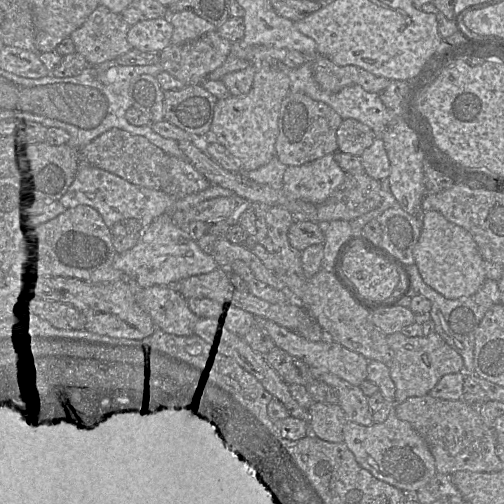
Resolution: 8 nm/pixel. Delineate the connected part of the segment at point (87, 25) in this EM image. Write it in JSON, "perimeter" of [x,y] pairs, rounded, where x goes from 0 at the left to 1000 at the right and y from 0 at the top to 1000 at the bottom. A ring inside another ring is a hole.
{"perimeter":[[[196,8],[167,48],[141,65],[139,75],[149,101],[169,113],[177,131],[192,131],[230,119],[262,97],[252,83],[256,56],[240,28],[228,28]]]}

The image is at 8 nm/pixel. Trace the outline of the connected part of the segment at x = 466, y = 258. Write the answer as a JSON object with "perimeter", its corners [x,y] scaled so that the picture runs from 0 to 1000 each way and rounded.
{"perimeter":[[[843,419],[837,427],[835,460],[819,502],[839,558],[887,593],[935,587],[964,556],[960,514],[937,468],[869,419]]]}

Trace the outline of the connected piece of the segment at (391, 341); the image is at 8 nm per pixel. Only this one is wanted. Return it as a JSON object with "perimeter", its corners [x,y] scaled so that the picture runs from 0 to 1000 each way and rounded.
{"perimeter":[[[784,659],[768,665],[768,679],[778,696],[778,712],[768,724],[784,762],[786,804],[812,788],[849,784],[885,742],[923,736],[915,704],[865,659],[833,669],[808,669],[796,659]]]}

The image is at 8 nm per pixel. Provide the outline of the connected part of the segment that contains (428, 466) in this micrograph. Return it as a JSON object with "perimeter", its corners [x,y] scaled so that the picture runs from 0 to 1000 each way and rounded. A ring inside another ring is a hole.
{"perimeter":[[[784,808],[758,839],[718,843],[688,835],[681,849],[683,877],[708,917],[740,944],[792,968],[808,982],[821,982],[867,938],[863,913],[845,877],[815,841],[788,827]]]}

